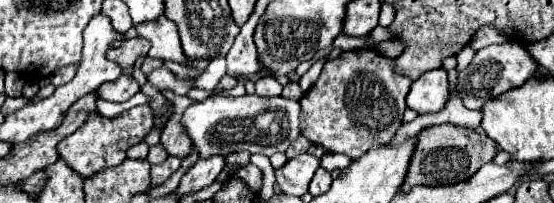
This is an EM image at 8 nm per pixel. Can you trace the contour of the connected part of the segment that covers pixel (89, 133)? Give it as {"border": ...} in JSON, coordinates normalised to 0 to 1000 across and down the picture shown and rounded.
{"border":[[[267,512],[242,522],[231,552],[206,571],[206,581],[191,581],[177,552],[166,552],[155,581],[152,621],[144,621],[134,660],[126,660],[105,709],[105,759],[108,778],[116,778],[116,798],[126,828],[134,828],[141,857],[159,877],[191,818],[217,808],[227,778],[227,729],[256,700],[260,670],[271,650],[274,611],[278,611],[278,581],[274,581],[274,542]]]}

